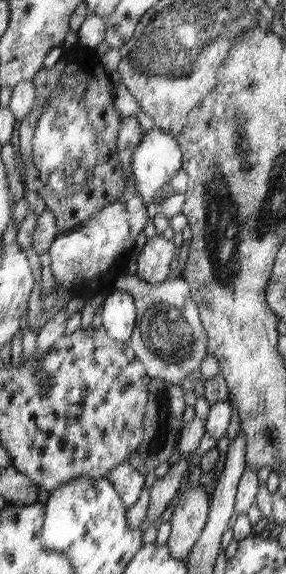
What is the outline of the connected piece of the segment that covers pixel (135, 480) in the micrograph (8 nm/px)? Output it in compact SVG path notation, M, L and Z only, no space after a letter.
M121 462L113 469L113 473L109 474L109 481L114 485L114 488L119 491L121 499L125 505L133 506L143 490L146 476L138 470L133 469L129 462Z

